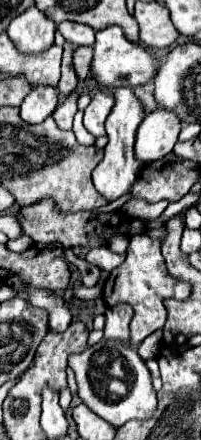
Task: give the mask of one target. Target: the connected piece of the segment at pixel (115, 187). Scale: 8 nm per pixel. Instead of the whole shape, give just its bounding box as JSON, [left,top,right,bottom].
[93,87,145,201]

